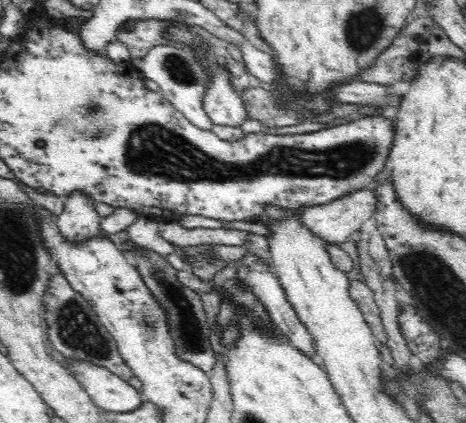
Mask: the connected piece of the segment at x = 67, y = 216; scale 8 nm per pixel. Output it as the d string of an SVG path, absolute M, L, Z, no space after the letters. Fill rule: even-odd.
M78 191L64 200L63 212L55 216L55 225L64 239L76 241L104 236L99 225L102 216L94 210L92 199Z

